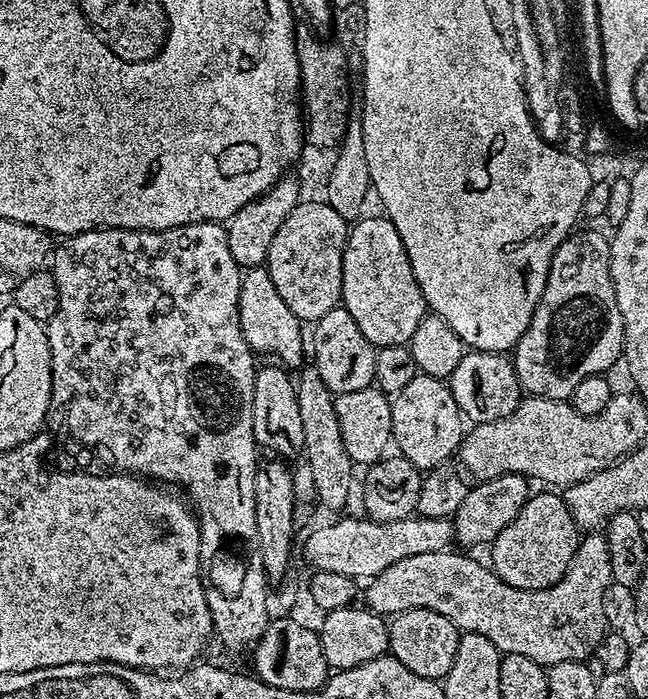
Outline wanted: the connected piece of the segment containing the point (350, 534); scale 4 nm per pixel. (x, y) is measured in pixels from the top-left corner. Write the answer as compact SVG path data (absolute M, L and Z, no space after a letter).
M413 514L405 518L404 520L391 520L390 522L378 522L377 520L370 520L367 518L359 518L360 520L340 520L344 518L338 518L334 524L328 524L325 528L316 528L308 537L304 540L304 556L313 565L311 566L315 571L318 572L333 572L334 574L346 574L353 578L371 578L382 574L382 570L386 570L386 566L394 566L394 562L402 562L402 558L406 558L410 554L426 554L427 552L442 552L445 551L453 543L453 521L451 519L438 519L438 518L428 518L422 517L417 514Z

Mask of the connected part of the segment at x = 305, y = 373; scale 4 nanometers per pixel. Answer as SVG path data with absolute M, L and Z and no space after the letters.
M304 366L299 369L295 381L298 406L302 410L302 438L304 447L302 456L308 459L308 468L312 471L312 484L316 487L316 496L324 508L329 508L334 514L340 514L348 495L352 492L352 459L346 454L342 442L342 432L338 426L336 401L334 393L322 382L322 374L318 374L315 366Z

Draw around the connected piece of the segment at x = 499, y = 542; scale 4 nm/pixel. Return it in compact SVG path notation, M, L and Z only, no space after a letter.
M540 490L537 494L529 495L529 498L520 508L519 514L508 526L498 534L491 542L492 560L490 567L502 582L506 582L515 588L522 590L542 590L543 588L553 588L566 574L570 562L576 553L576 545L580 543L582 536L578 531L574 518L566 506L563 495L552 490Z

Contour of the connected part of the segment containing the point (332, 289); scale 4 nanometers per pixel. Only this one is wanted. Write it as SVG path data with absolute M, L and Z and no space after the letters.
M323 199L307 200L296 204L286 214L286 222L278 226L278 234L270 242L266 267L282 302L290 306L290 314L302 322L315 322L341 303L342 254L350 224Z

